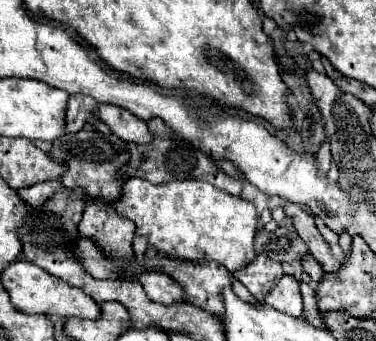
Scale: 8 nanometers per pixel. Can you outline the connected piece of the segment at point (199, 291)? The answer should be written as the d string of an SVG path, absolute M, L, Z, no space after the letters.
M148 250L146 254L146 264L150 268L156 268L164 274L170 274L172 278L176 278L176 282L180 282L180 286L184 288L186 292L186 300L214 316L222 316L224 314L224 302L222 302L222 292L224 288L232 288L234 284L234 276L224 268L220 266L218 262L204 262L204 264L192 264L192 262L178 262L178 260L172 260L172 258L166 258L166 256L160 256L156 254L154 250Z

